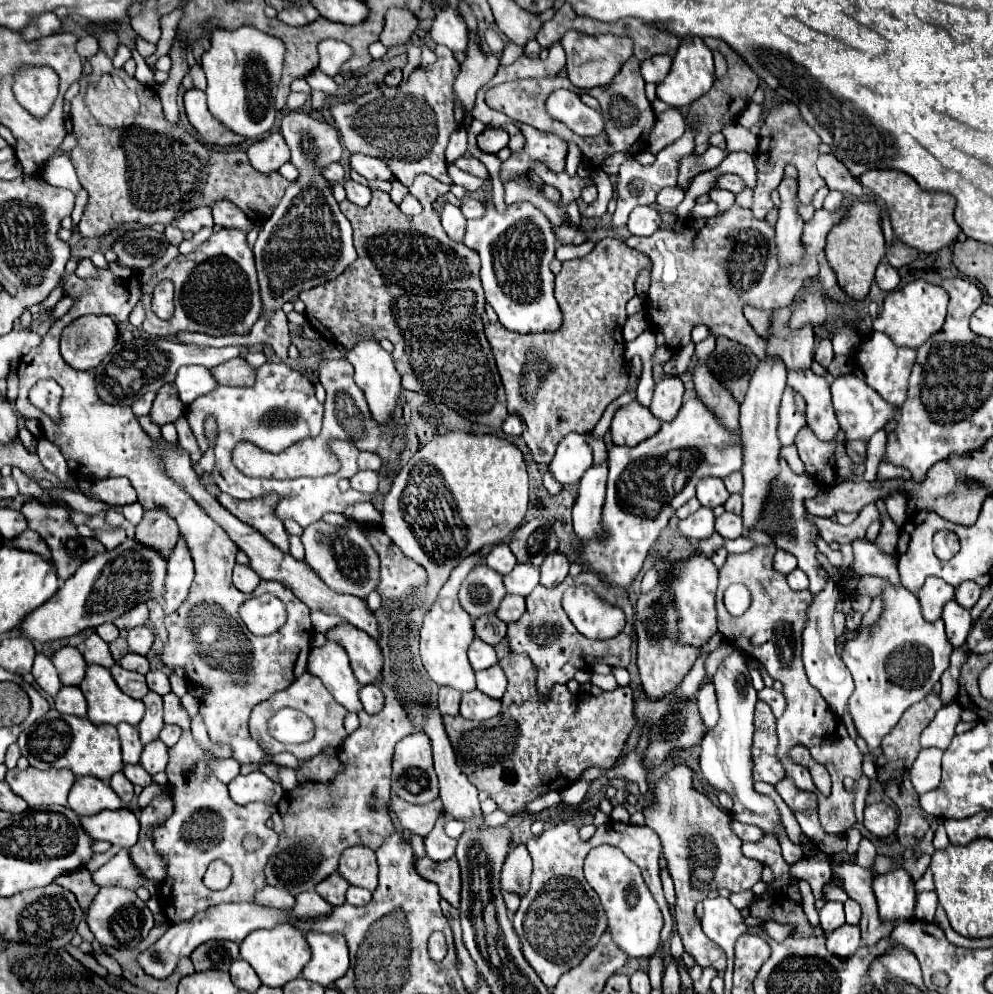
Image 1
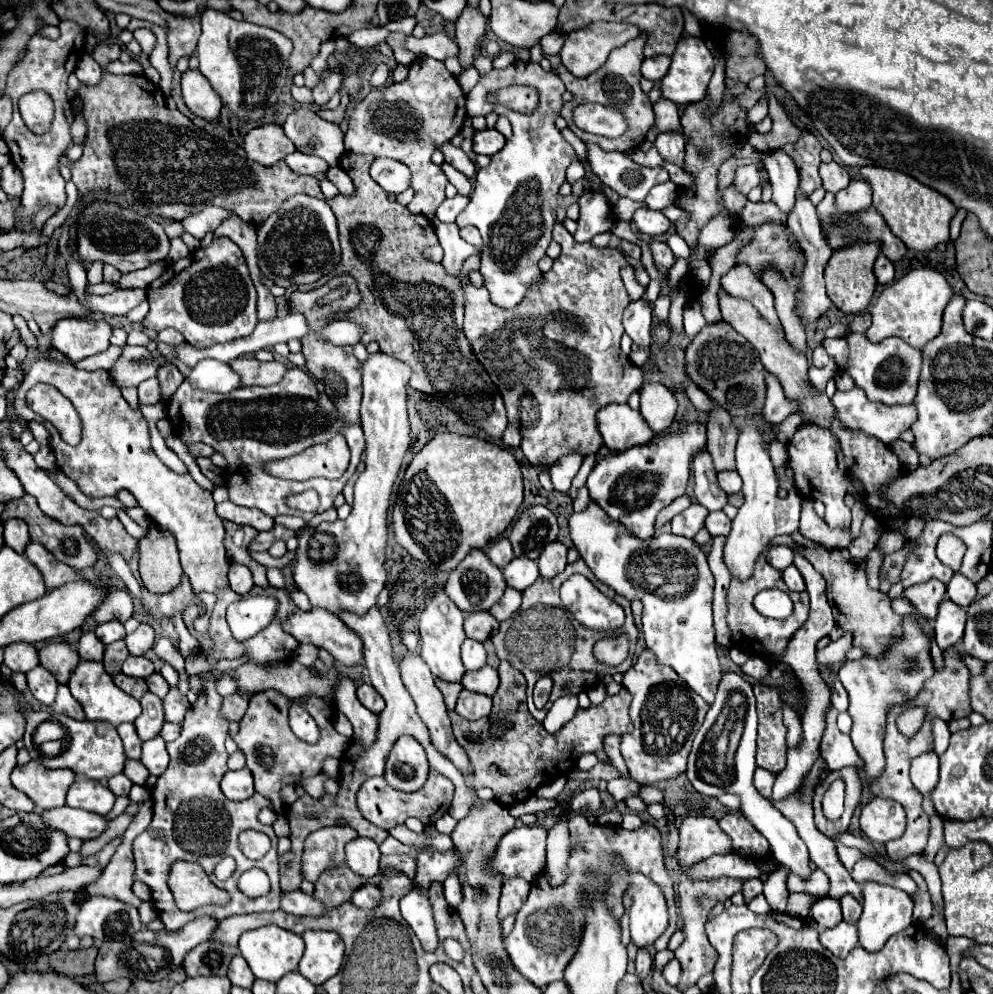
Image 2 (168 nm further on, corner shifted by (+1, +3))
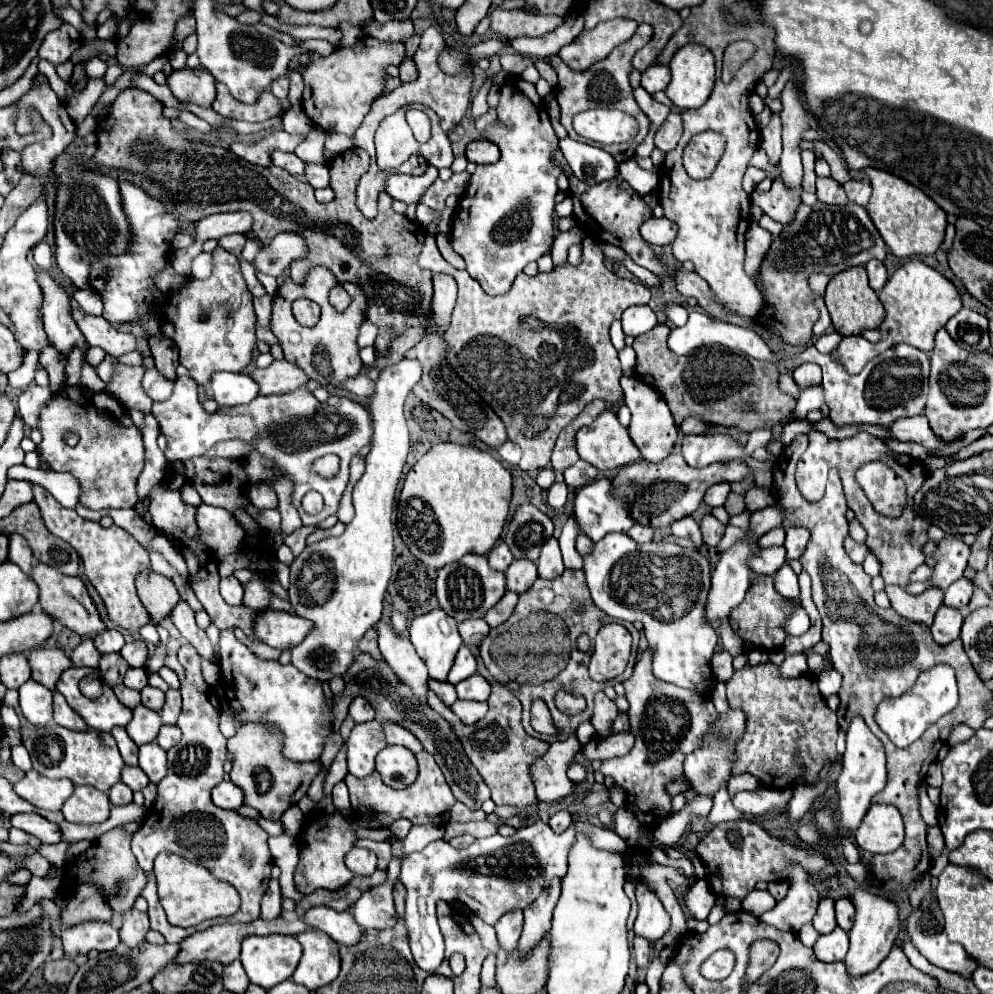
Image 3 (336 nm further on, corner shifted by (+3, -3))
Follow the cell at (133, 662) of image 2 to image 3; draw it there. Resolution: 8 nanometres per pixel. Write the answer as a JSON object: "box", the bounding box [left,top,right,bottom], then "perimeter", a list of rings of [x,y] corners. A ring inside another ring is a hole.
{"box":[124,669,148,689],"perimeter":[[[128,669],[124,675],[124,685],[130,689],[144,689],[148,685],[148,673],[146,669]]]}

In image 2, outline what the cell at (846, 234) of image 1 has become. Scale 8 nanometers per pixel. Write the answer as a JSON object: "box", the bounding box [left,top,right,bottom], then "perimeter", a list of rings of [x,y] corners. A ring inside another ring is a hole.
{"box":[824,243,880,313],"perimeter":[[[876,243],[854,245],[854,247],[832,253],[832,257],[826,265],[826,271],[824,271],[826,293],[842,313],[860,313],[870,305],[870,299],[876,289],[876,277],[874,277],[872,267],[874,267],[878,253],[880,253],[880,245],[876,245]]]}

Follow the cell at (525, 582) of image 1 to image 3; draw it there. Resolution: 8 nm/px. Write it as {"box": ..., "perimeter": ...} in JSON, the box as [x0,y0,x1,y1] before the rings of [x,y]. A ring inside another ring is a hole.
{"box":[506,561,538,593],"perimeter":[[[514,561],[508,569],[506,569],[506,585],[510,591],[514,593],[522,593],[528,591],[530,585],[536,581],[538,573],[536,573],[536,565],[532,561]]]}

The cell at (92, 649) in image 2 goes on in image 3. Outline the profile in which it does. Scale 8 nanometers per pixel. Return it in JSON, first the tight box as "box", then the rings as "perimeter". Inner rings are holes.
{"box":[70,639,100,667],"perimeter":[[[84,639],[70,655],[72,663],[76,667],[98,667],[98,661],[100,661],[100,653],[98,649],[94,647],[92,639]]]}

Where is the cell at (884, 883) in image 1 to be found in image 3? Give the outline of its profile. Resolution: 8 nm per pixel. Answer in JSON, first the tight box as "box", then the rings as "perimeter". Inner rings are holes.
{"box":[844,865,900,975],"perimeter":[[[852,865],[848,867],[848,873],[852,873],[852,879],[856,883],[852,903],[856,907],[854,927],[850,931],[850,949],[844,959],[850,975],[864,975],[868,971],[874,971],[882,959],[890,953],[898,933],[900,933],[900,917],[898,917],[898,905],[892,899],[874,895],[870,891],[870,879],[866,879],[866,865]]]}

